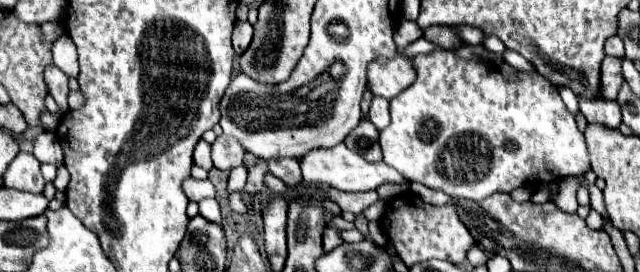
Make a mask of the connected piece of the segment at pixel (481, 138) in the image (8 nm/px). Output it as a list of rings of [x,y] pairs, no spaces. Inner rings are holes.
[[[441,47],[427,55],[415,55],[411,63],[417,79],[391,99],[391,125],[379,137],[383,161],[405,179],[451,197],[481,201],[497,191],[511,193],[521,185],[529,185],[531,179],[533,183],[553,183],[589,169],[583,133],[577,129],[573,113],[565,107],[557,89],[541,73],[517,71],[515,79],[507,79],[485,61],[463,59]]]

